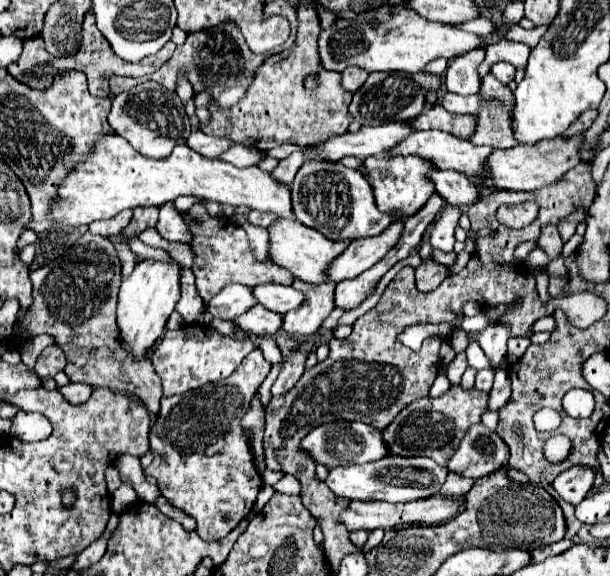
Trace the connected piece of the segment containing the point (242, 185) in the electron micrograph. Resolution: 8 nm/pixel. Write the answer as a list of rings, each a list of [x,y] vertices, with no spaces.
[[[103,134],[93,142],[93,148],[91,148],[87,160],[75,164],[75,168],[57,186],[55,202],[51,206],[51,212],[47,214],[47,220],[55,222],[55,224],[83,226],[83,224],[91,224],[95,220],[113,218],[125,208],[137,208],[137,206],[157,206],[159,208],[167,202],[173,202],[179,196],[195,196],[195,198],[213,200],[213,202],[221,202],[221,204],[229,204],[229,206],[247,206],[247,208],[253,208],[259,212],[273,212],[281,218],[293,216],[291,190],[283,188],[283,184],[275,184],[275,180],[271,180],[271,174],[259,170],[257,166],[237,168],[237,166],[223,162],[219,158],[211,160],[201,154],[195,154],[195,150],[187,148],[187,144],[175,146],[167,158],[159,158],[159,160],[145,158],[119,134]]]

